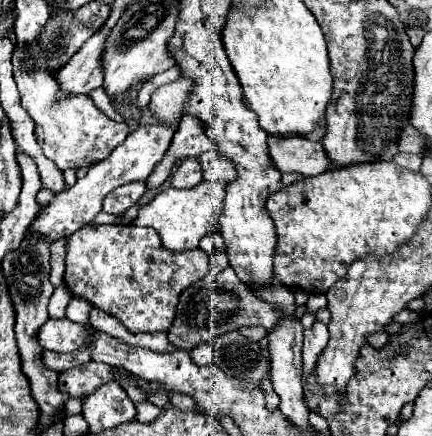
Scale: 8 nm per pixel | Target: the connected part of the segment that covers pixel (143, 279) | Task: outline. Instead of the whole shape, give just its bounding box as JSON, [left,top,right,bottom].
[65,225,209,333]

